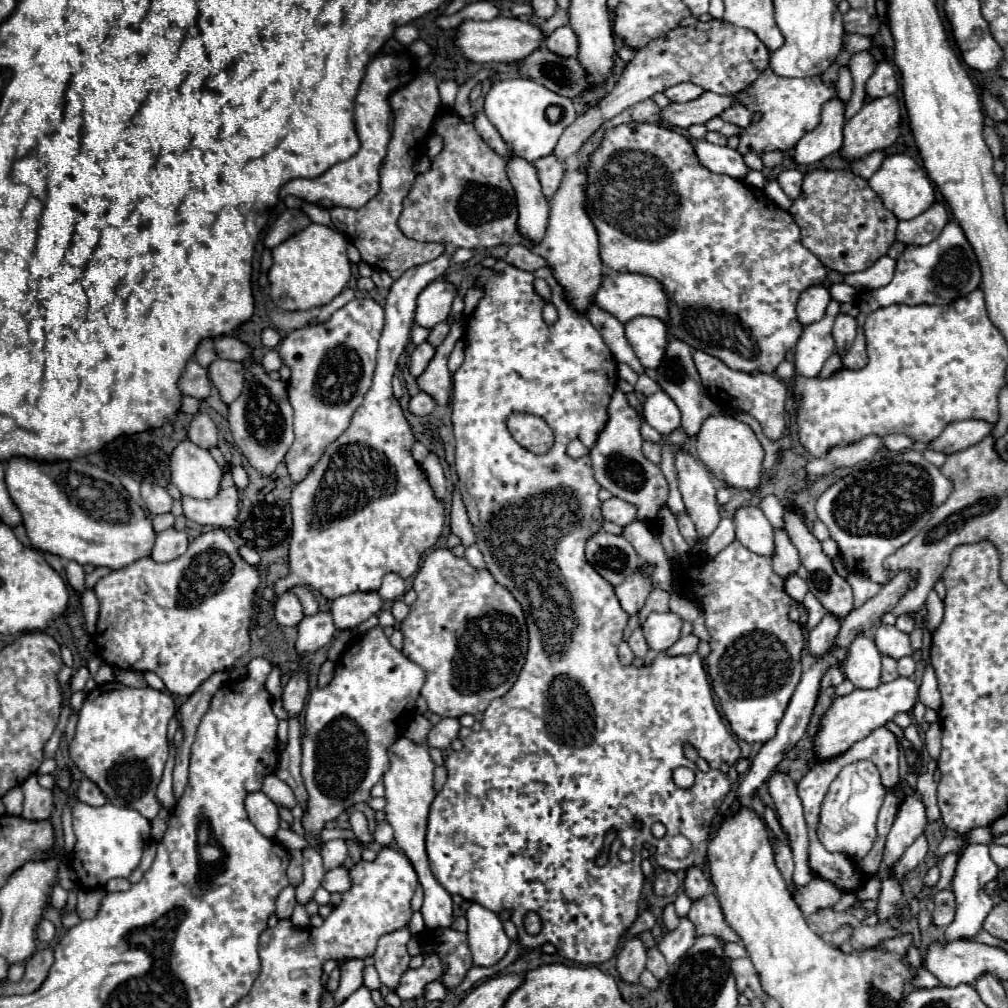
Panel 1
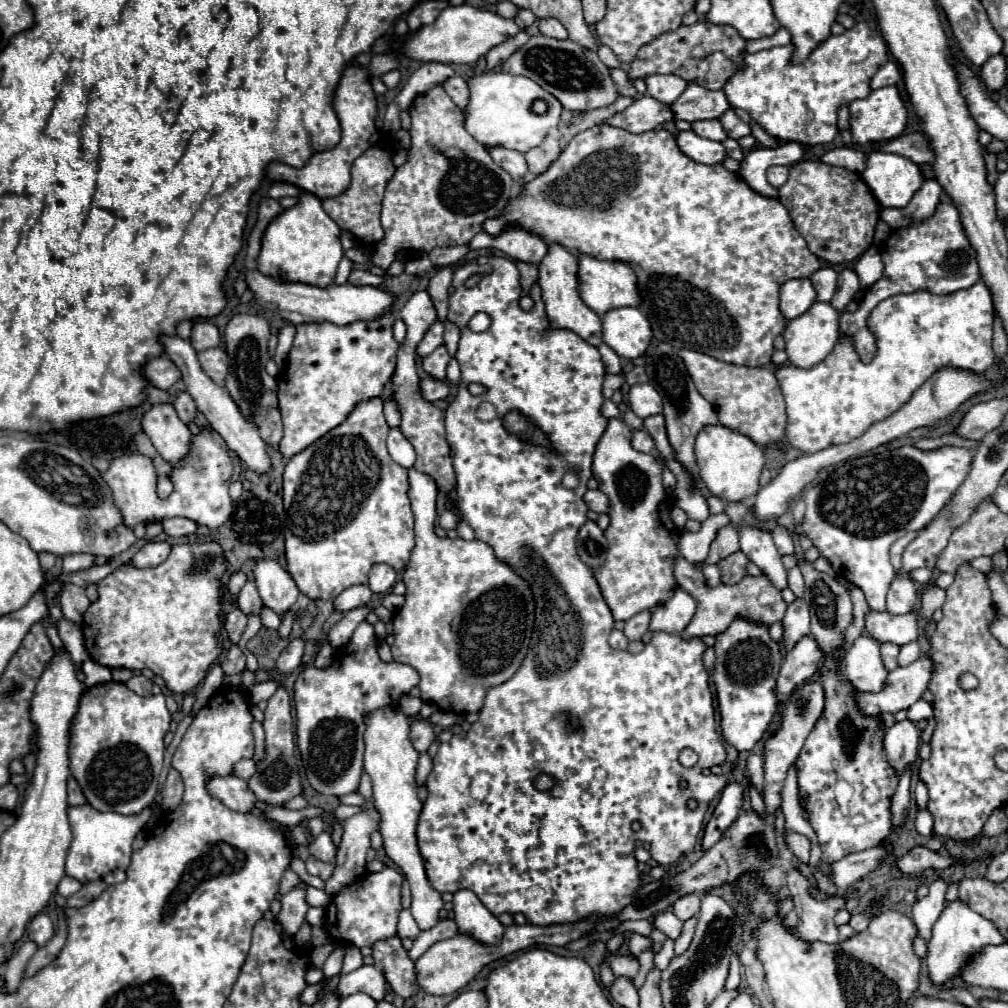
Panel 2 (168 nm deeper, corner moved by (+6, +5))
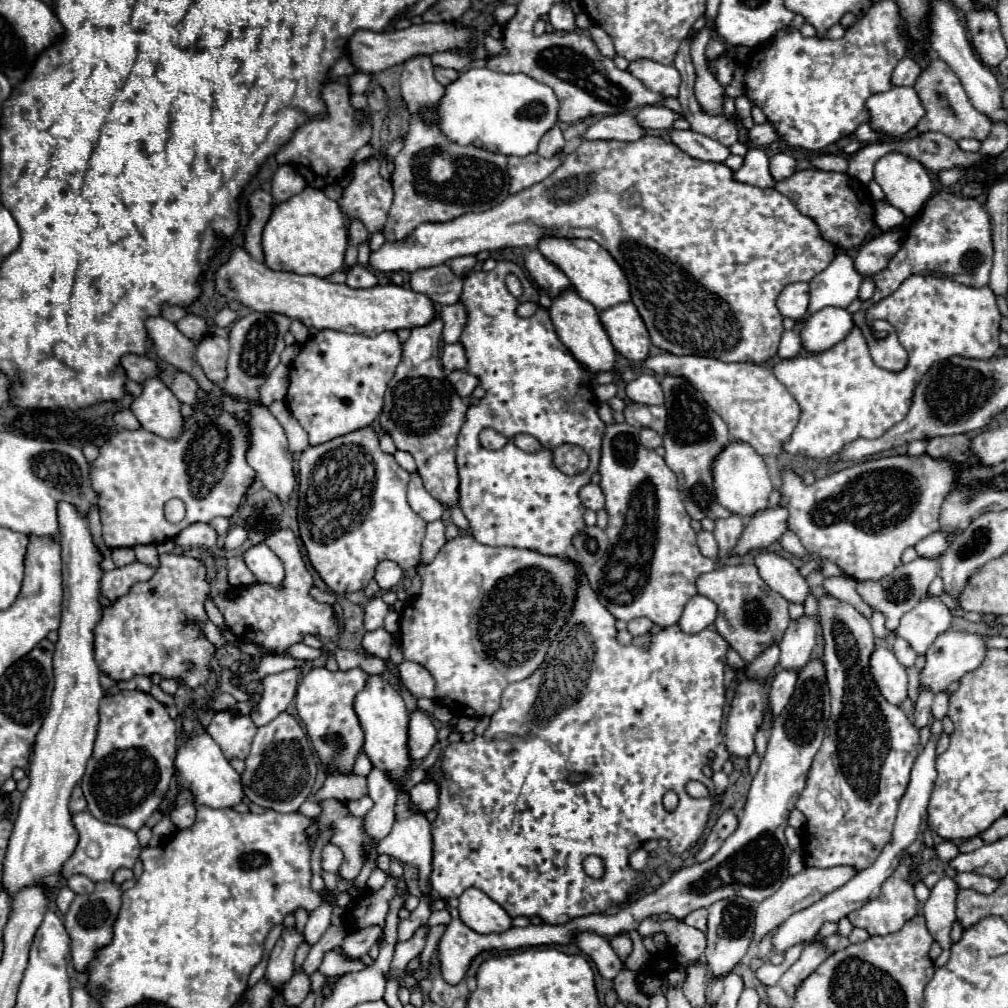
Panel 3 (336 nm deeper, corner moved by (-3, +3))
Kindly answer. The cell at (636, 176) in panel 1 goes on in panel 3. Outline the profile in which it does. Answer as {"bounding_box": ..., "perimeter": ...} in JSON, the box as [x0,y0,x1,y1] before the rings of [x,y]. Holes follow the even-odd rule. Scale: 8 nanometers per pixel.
{"bounding_box":[370,136,836,364],"perimeter":[[[642,136],[638,142],[614,142],[614,140],[598,140],[598,142],[588,142],[584,140],[574,152],[570,152],[562,166],[548,176],[546,180],[508,196],[502,204],[492,206],[490,210],[484,212],[468,212],[462,214],[462,218],[454,218],[450,222],[424,222],[422,226],[418,226],[406,240],[400,242],[384,242],[380,250],[370,252],[370,268],[378,270],[378,272],[416,272],[420,268],[432,268],[432,266],[440,266],[446,264],[452,258],[458,256],[468,256],[468,254],[478,254],[482,250],[500,250],[500,248],[508,248],[508,246],[532,246],[536,248],[538,240],[544,234],[552,234],[552,236],[566,236],[566,238],[594,238],[600,246],[606,246],[606,250],[612,254],[612,258],[622,266],[628,282],[630,282],[630,298],[632,304],[638,308],[638,314],[642,316],[650,340],[654,346],[658,346],[660,350],[666,350],[670,354],[676,356],[684,356],[684,354],[696,354],[696,356],[708,356],[708,358],[720,358],[722,362],[754,362],[754,364],[762,364],[768,358],[776,356],[778,350],[778,342],[780,336],[784,332],[782,326],[782,316],[776,308],[776,298],[782,292],[784,286],[792,284],[792,282],[810,282],[818,272],[822,272],[824,268],[828,268],[828,264],[832,262],[832,258],[836,256],[836,246],[828,240],[822,238],[818,224],[810,218],[798,212],[798,208],[794,206],[794,202],[790,198],[786,198],[784,194],[776,192],[774,188],[756,188],[750,184],[740,184],[732,180],[732,170],[726,168],[724,164],[716,164],[716,162],[702,162],[696,160],[692,156],[688,156],[686,152],[682,152],[678,146],[674,146],[672,142],[666,142],[658,136]]]}

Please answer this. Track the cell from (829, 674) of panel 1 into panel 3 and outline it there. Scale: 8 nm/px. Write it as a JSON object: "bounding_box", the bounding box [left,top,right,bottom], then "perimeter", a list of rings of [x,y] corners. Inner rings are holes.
{"bounding_box":[768,670,798,718],"perimeter":[[[782,670],[774,676],[774,680],[770,684],[770,694],[768,694],[768,708],[770,708],[774,718],[790,702],[790,696],[792,696],[794,684],[796,684],[796,676],[798,676],[798,670],[790,670],[790,672]]]}

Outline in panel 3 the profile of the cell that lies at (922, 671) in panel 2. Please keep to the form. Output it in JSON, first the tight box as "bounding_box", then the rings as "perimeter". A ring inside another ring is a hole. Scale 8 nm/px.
{"bounding_box":[920,632,986,692],"perimeter":[[[954,632],[942,634],[936,638],[936,642],[926,652],[926,666],[920,672],[920,688],[930,688],[934,692],[944,690],[950,682],[960,680],[964,674],[976,670],[984,656],[986,656],[986,636],[984,634],[970,634],[970,632]]]}

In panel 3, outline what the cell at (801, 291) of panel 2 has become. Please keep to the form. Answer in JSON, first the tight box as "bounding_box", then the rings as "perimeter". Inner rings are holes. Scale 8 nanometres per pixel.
{"bounding_box":[776,282,810,320],"perimeter":[[[794,282],[794,284],[788,284],[780,292],[780,296],[776,298],[776,306],[778,306],[782,316],[792,318],[792,320],[800,320],[808,312],[808,300],[810,300],[808,284],[806,282]]]}

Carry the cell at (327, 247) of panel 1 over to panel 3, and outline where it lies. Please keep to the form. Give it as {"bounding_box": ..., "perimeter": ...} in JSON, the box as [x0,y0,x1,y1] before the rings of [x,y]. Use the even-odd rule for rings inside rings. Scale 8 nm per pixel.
{"bounding_box":[262,186,348,278],"perimeter":[[[306,186],[286,202],[276,202],[262,232],[266,266],[270,266],[272,270],[312,274],[320,278],[326,278],[344,266],[346,244],[348,228],[338,202],[330,200],[324,192],[310,186]]]}

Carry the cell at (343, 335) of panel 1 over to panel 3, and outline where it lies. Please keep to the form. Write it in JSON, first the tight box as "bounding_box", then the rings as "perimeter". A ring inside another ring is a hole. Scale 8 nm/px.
{"bounding_box":[286,330,402,444],"perimeter":[[[320,330],[290,364],[290,386],[286,406],[310,436],[310,444],[324,444],[332,438],[370,426],[382,410],[386,384],[402,356],[396,332],[382,332],[374,338]]]}

